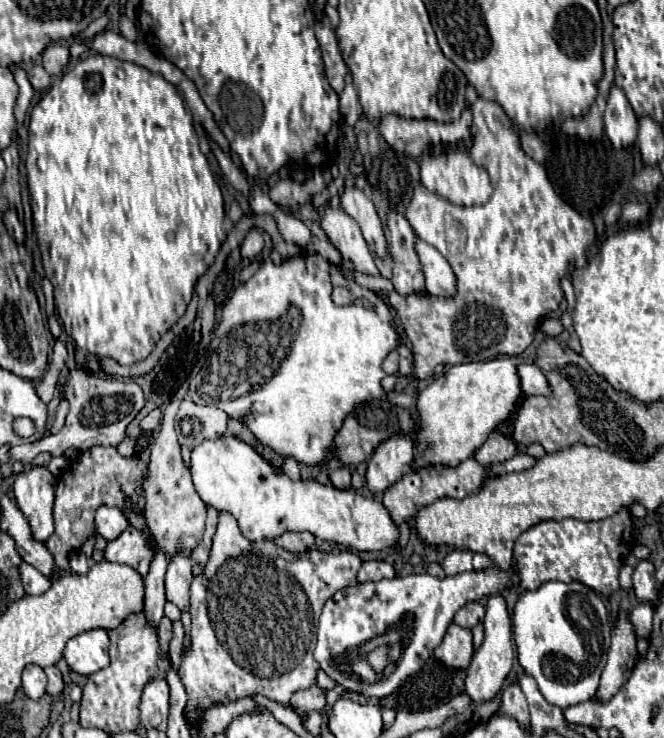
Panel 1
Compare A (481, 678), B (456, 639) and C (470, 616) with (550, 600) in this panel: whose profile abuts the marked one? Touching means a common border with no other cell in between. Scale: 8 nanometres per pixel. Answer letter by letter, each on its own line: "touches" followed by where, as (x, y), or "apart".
A: touches (512, 637)
B: apart
C: apart

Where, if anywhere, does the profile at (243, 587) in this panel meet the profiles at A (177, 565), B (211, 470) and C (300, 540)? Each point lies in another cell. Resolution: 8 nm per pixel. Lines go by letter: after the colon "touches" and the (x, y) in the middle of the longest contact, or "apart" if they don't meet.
A: touches (189, 594)
B: touches (241, 530)
C: touches (287, 550)

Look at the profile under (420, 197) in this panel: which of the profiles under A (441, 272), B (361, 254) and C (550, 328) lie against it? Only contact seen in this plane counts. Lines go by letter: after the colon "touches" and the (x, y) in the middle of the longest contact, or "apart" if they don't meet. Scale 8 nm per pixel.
A: touches (448, 262)
B: apart
C: touches (541, 320)

